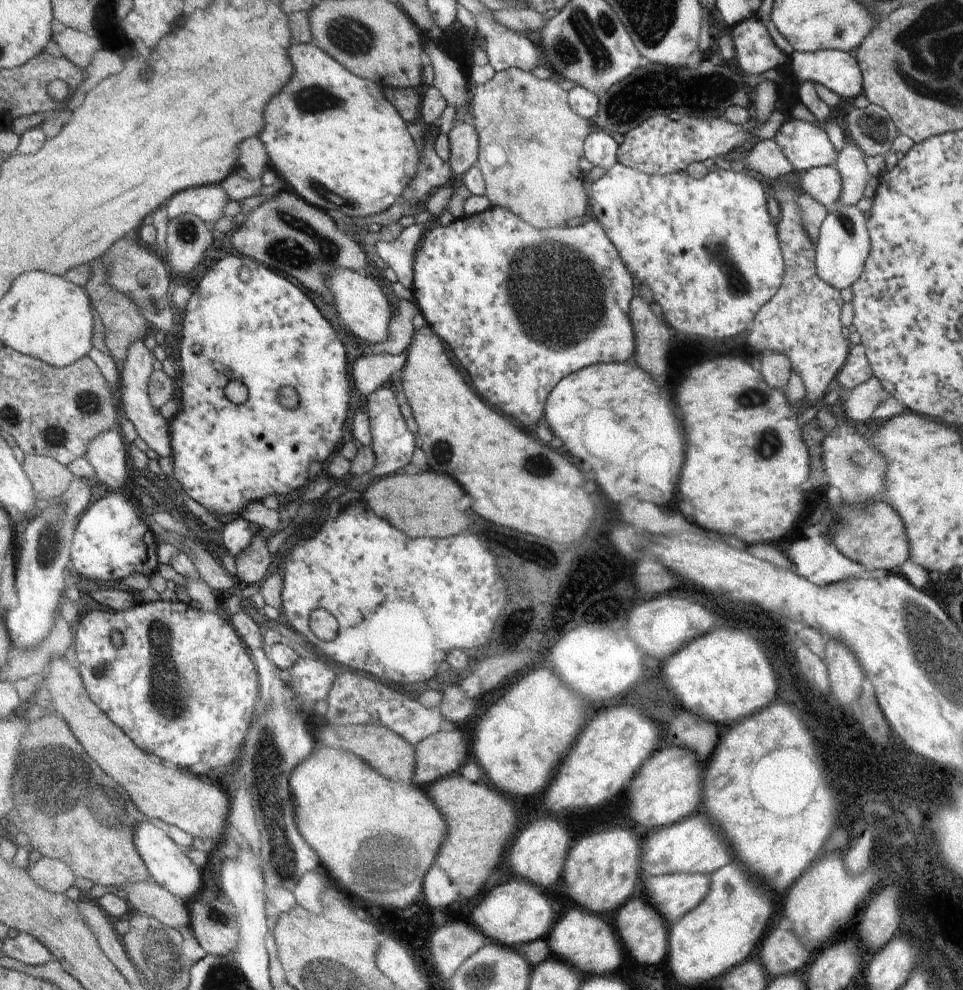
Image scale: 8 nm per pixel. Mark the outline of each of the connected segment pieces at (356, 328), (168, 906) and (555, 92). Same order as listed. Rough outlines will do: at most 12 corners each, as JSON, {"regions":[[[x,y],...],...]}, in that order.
{"regions":[[[340,268],[328,278],[352,334],[390,340],[392,302],[373,277]],[[158,882],[126,888],[134,911],[172,928],[192,925],[189,905]],[[559,79],[475,87],[493,204],[540,230],[592,211],[593,121]]]}

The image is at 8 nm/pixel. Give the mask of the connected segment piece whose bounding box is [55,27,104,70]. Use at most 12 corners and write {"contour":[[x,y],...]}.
{"contour":[[72,27],[55,34],[66,57],[84,70],[104,46]]}

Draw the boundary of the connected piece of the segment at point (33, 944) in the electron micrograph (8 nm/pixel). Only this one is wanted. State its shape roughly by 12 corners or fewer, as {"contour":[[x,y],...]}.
{"contour":[[28,933],[7,938],[6,955],[30,966],[56,959],[46,944]]}

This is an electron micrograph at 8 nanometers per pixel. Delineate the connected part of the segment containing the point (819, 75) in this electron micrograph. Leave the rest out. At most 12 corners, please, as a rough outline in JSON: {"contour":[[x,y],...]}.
{"contour":[[793,51],[797,83],[818,82],[842,99],[862,92],[853,53]]}

